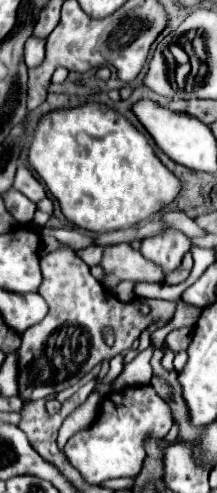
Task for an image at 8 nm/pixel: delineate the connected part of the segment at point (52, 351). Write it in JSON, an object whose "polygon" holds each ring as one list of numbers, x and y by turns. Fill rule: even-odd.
{"polygon":[[62,244,60,248,48,252,40,260,42,268,42,284,38,294,48,304,48,314,42,322,28,328,22,334,22,344,16,350,18,354,18,390,22,400,38,400,48,398,72,384,76,384,86,372,90,372,104,358,112,358,122,350,130,348,134,340,140,336,144,328,162,318,172,318,176,310,176,302,164,302,159,299,138,297,130,303,120,302,98,282,85,262,78,254],[139,304,147,304,152,308,148,316,138,314],[104,328,112,328,114,346,108,348,104,342]]}

